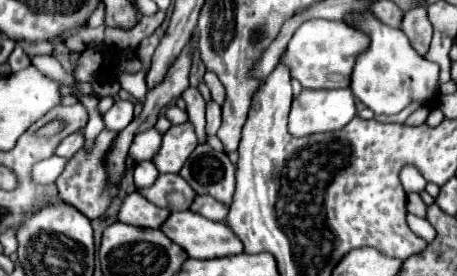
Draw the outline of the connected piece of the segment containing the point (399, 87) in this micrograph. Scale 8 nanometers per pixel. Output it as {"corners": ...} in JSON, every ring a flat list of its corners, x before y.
{"corners":[[360,16,352,26,360,28,362,32,368,32,370,36,370,48,362,56,358,56,354,70,352,70,352,84,350,90,352,94,366,106,370,108,376,116,392,116,404,110,412,102,422,102,424,106,438,106,438,96,440,96,440,86,438,86,438,64,422,58,416,54,416,50,410,46,408,38,404,32,398,28,386,26,378,22,372,16]]}

